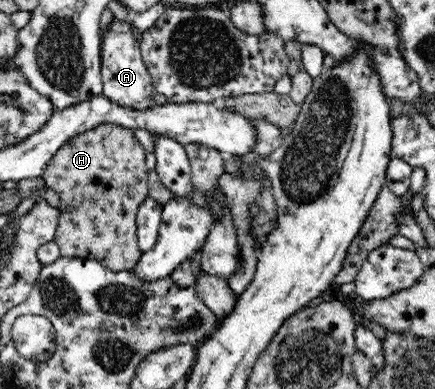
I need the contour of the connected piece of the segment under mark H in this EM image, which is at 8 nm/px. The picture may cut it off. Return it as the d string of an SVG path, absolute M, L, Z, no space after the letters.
M102 123L53 154L42 179L61 199L54 233L61 256L99 260L112 271L131 271L137 265L142 252L137 215L149 196L146 153L131 129Z

